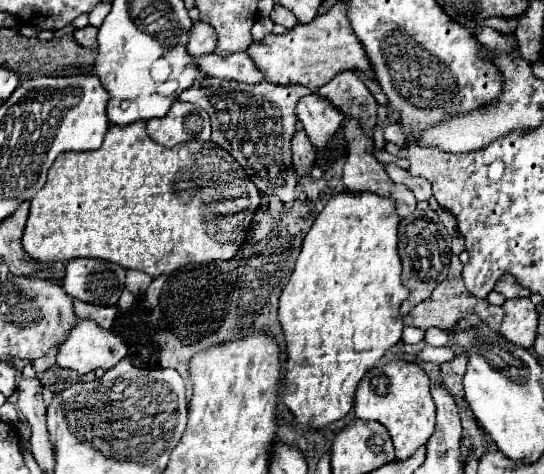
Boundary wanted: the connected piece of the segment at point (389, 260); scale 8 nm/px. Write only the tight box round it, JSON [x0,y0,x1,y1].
[279,190,503,428]

